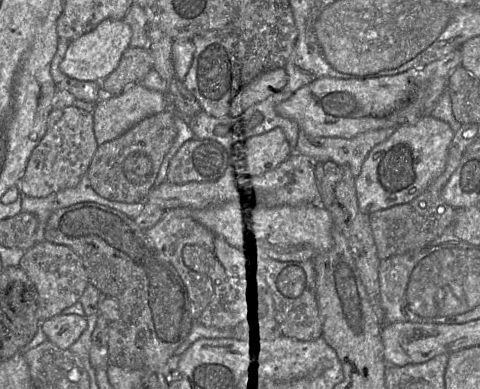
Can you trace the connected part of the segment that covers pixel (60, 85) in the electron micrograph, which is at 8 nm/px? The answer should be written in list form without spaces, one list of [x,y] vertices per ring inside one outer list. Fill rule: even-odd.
[[[59,38],[57,50],[51,61],[51,76],[57,89],[68,90],[76,99],[94,102],[99,101],[99,84],[96,81],[85,81],[72,78],[60,70],[60,63],[64,58],[70,41]]]

